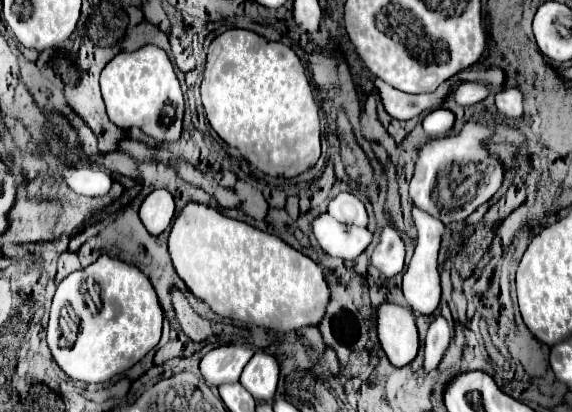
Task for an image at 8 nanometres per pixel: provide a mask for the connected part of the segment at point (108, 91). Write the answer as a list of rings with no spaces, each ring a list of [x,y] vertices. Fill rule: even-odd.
[[[145,45],[137,51],[123,51],[115,55],[101,71],[101,95],[107,107],[107,117],[121,129],[139,127],[157,141],[177,141],[181,135],[181,121],[185,111],[183,93],[175,77],[167,53],[155,45]],[[165,107],[173,107],[171,121],[163,121]]]

